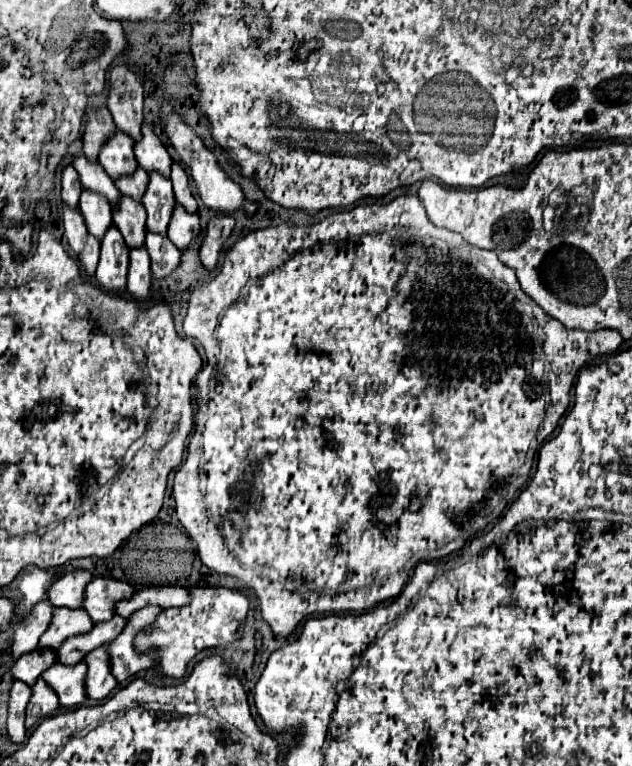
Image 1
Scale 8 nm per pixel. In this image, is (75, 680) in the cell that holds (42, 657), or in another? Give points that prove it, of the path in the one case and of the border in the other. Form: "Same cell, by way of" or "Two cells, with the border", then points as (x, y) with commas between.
Two cells, with the border (41, 677), (41, 674), (44, 674), (45, 670), (48, 670), (51, 666), (53, 666), (53, 664), (56, 664), (58, 661)

